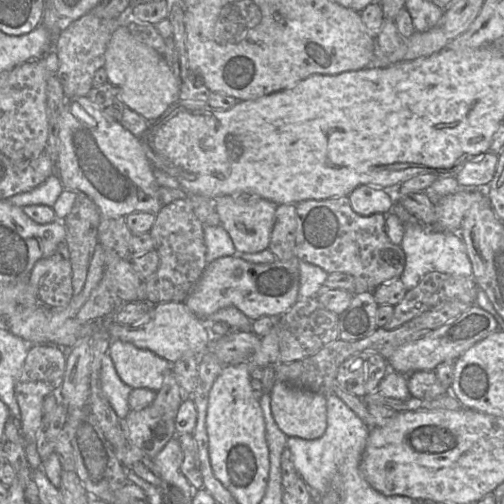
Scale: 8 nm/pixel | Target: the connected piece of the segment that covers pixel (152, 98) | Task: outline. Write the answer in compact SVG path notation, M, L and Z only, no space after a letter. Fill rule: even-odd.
M127 26L117 28L107 45L105 64L108 82L117 88L125 105L147 121L161 117L172 105L180 101L180 79L171 64L154 48L134 37Z

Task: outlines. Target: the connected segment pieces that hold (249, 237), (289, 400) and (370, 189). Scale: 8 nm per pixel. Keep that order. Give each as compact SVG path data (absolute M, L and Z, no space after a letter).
M220 196L214 199L214 207L237 253L258 253L268 248L277 204L261 198L241 205L231 196Z
M276 380L270 391L270 406L274 421L288 437L314 440L326 431L326 395Z
M361 185L348 195L354 212L361 216L375 213L389 214L395 204L395 194L390 190L370 185Z

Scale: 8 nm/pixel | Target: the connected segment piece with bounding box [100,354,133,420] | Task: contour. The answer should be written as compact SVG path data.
M108 354L102 360L100 381L102 391L118 418L125 419L131 411L128 399L133 389L120 379Z

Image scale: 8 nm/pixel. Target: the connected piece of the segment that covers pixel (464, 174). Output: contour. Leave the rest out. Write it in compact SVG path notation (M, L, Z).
M488 151L467 161L454 177L463 188L485 189L495 175L497 163L498 155Z

